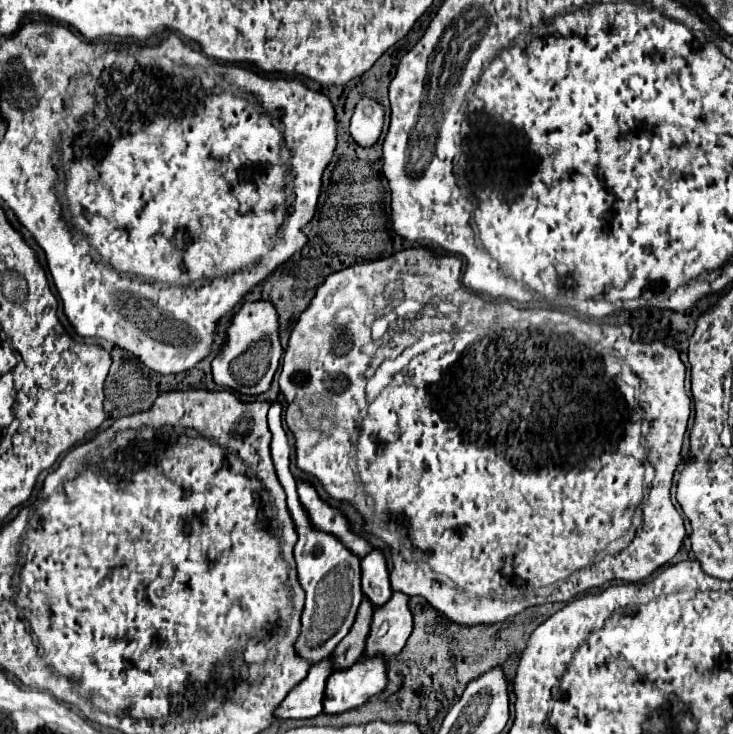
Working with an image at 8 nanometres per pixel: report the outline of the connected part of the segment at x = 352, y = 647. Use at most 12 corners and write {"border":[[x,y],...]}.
{"border":[[362,598],[348,638],[334,650],[334,668],[348,668],[362,658],[374,614]]}

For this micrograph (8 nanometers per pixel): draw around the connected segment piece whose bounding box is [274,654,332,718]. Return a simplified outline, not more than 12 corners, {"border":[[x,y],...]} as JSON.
{"border":[[332,654],[316,662],[276,710],[276,718],[322,712]]}

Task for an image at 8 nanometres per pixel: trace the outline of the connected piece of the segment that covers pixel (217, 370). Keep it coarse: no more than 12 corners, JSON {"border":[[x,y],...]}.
{"border":[[246,302],[212,362],[214,382],[270,388],[280,358],[276,306]]}

